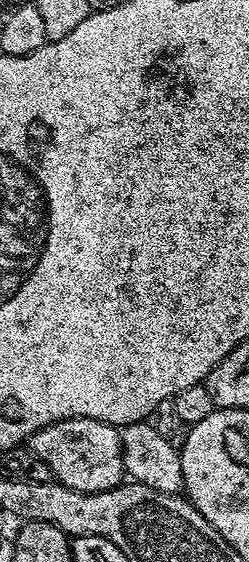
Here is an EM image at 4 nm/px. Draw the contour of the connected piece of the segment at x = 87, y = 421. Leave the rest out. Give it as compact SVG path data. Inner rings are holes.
M67 418L39 429L35 435L29 437L27 446L40 460L47 462L47 466L53 471L53 479L58 484L76 492L106 492L116 488L126 479L121 433L114 425L104 424L91 418Z

